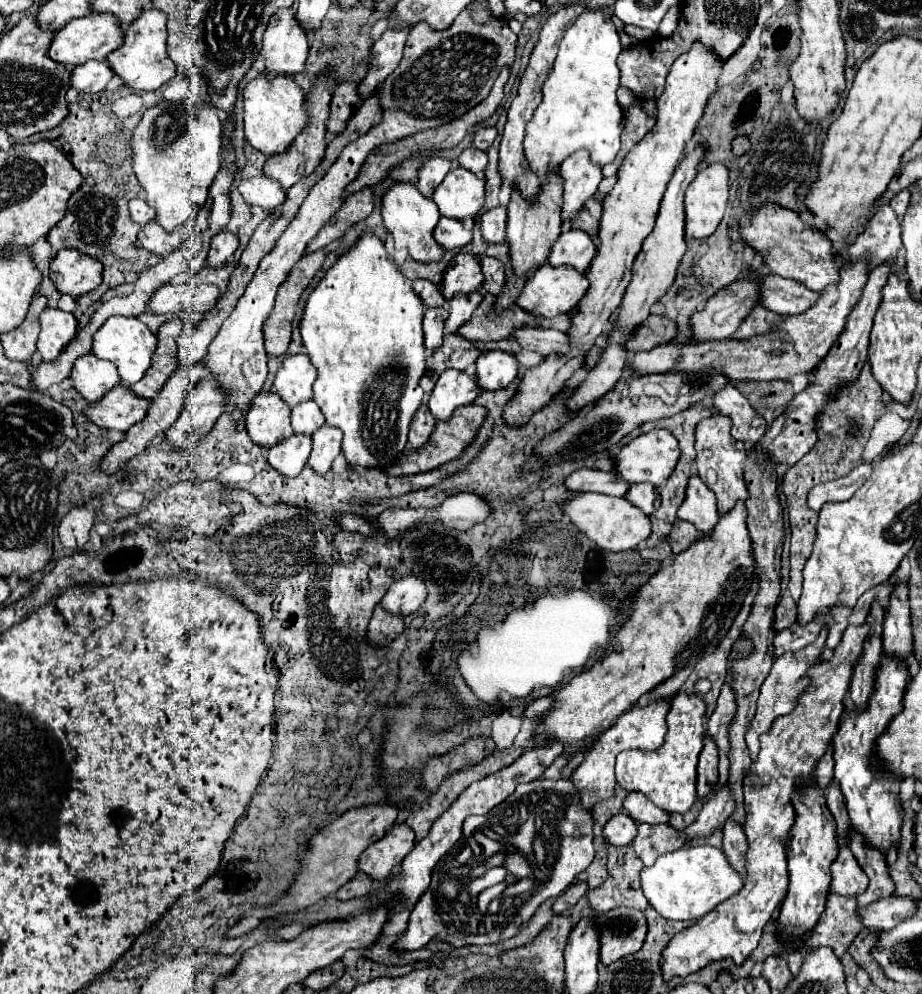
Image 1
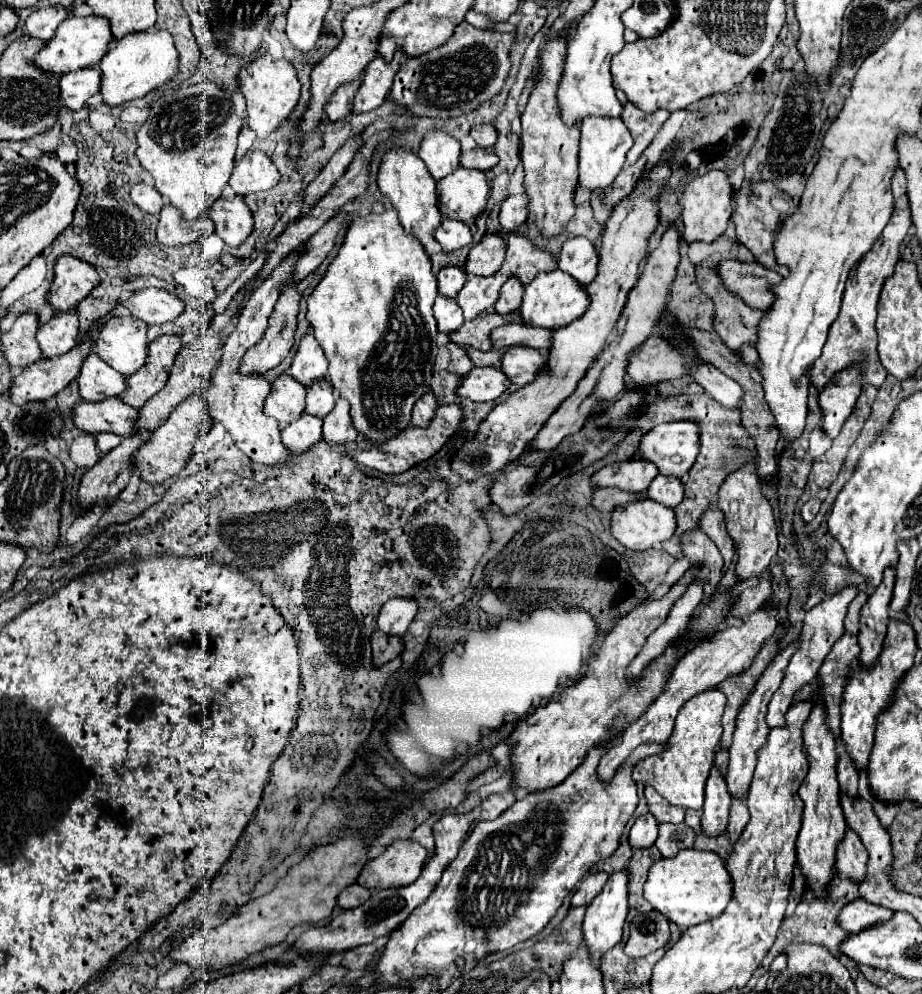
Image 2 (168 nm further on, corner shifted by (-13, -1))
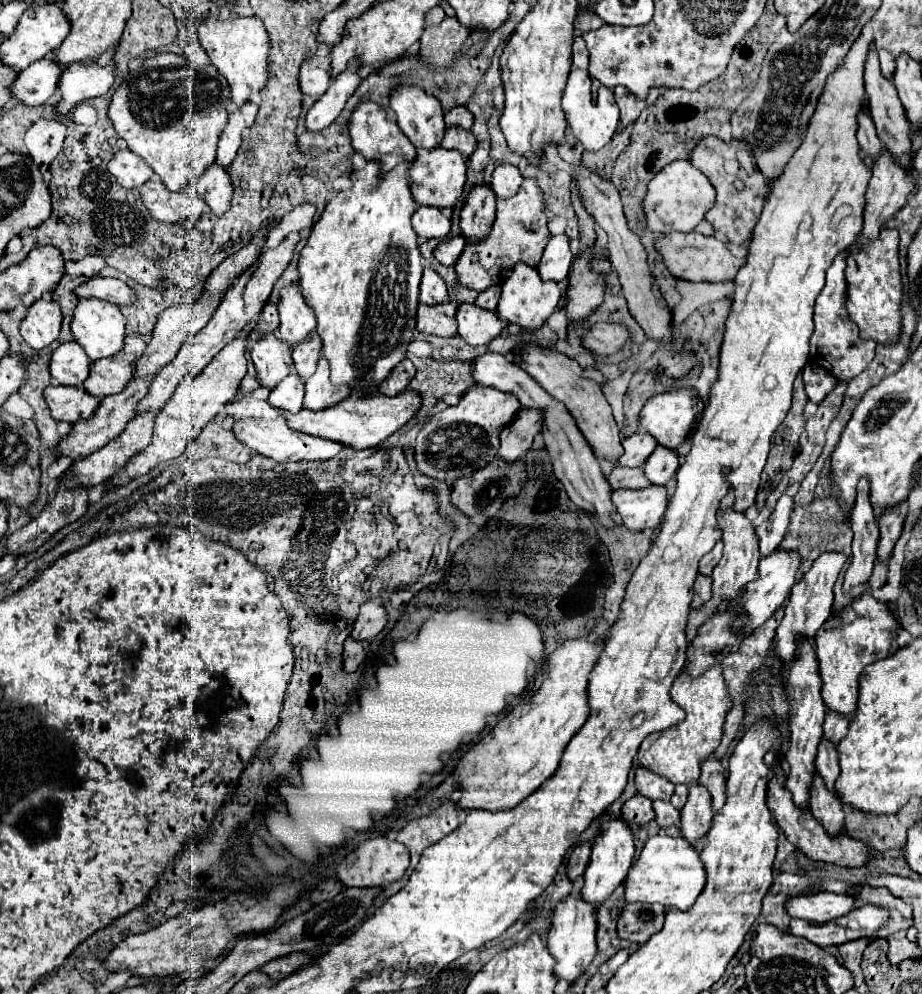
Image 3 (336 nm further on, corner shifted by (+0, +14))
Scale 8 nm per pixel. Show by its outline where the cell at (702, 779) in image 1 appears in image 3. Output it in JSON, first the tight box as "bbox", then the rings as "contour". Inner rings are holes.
{"bbox":[680,783,714,843],"contour":[[[692,783],[688,789],[688,801],[680,813],[682,813],[680,829],[682,829],[682,835],[690,843],[706,835],[714,819],[714,809],[712,809],[712,799],[710,799],[708,789],[700,783]]]}

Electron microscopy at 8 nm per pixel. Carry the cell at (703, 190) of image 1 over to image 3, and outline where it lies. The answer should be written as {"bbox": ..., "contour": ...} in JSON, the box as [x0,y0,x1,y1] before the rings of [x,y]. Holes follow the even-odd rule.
{"bbox":[644,161,716,233],"contour":[[[674,161],[666,165],[648,185],[644,199],[644,213],[648,227],[654,233],[672,233],[672,231],[694,231],[696,225],[704,219],[710,207],[714,207],[716,191],[708,177],[700,173],[690,161]]]}

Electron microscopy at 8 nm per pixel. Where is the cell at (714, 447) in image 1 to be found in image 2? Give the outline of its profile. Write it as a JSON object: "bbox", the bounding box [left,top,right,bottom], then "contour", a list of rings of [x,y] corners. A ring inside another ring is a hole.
{"bbox":[719,462,777,582],"contour":[[[747,462],[737,472],[727,474],[725,482],[719,488],[719,510],[725,514],[727,532],[735,540],[737,546],[737,564],[735,564],[735,578],[745,582],[753,576],[761,578],[767,574],[771,560],[777,556],[777,526],[771,504],[761,494],[761,482],[755,472],[755,464]]]}

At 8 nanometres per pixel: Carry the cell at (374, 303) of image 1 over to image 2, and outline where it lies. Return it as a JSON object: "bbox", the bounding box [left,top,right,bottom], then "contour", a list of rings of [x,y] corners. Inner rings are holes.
{"bbox":[307,206,437,442],"contour":[[[391,206],[383,212],[355,216],[351,220],[337,256],[307,298],[307,320],[329,360],[333,388],[349,402],[357,432],[373,442],[385,442],[399,434],[411,422],[413,404],[431,390],[431,368],[437,356],[437,326],[431,310],[435,298],[437,278],[431,272],[431,260],[423,244],[403,230]]]}

